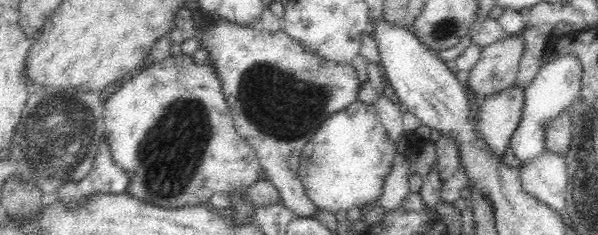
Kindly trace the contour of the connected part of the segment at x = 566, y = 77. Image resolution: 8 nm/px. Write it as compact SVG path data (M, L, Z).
M572 54L559 56L551 62L545 62L540 66L538 73L534 76L529 86L525 88L524 109L522 110L521 122L510 138L510 149L521 161L521 165L537 158L545 146L545 128L551 120L555 120L563 110L570 108L575 98L580 96L582 66L580 60Z

